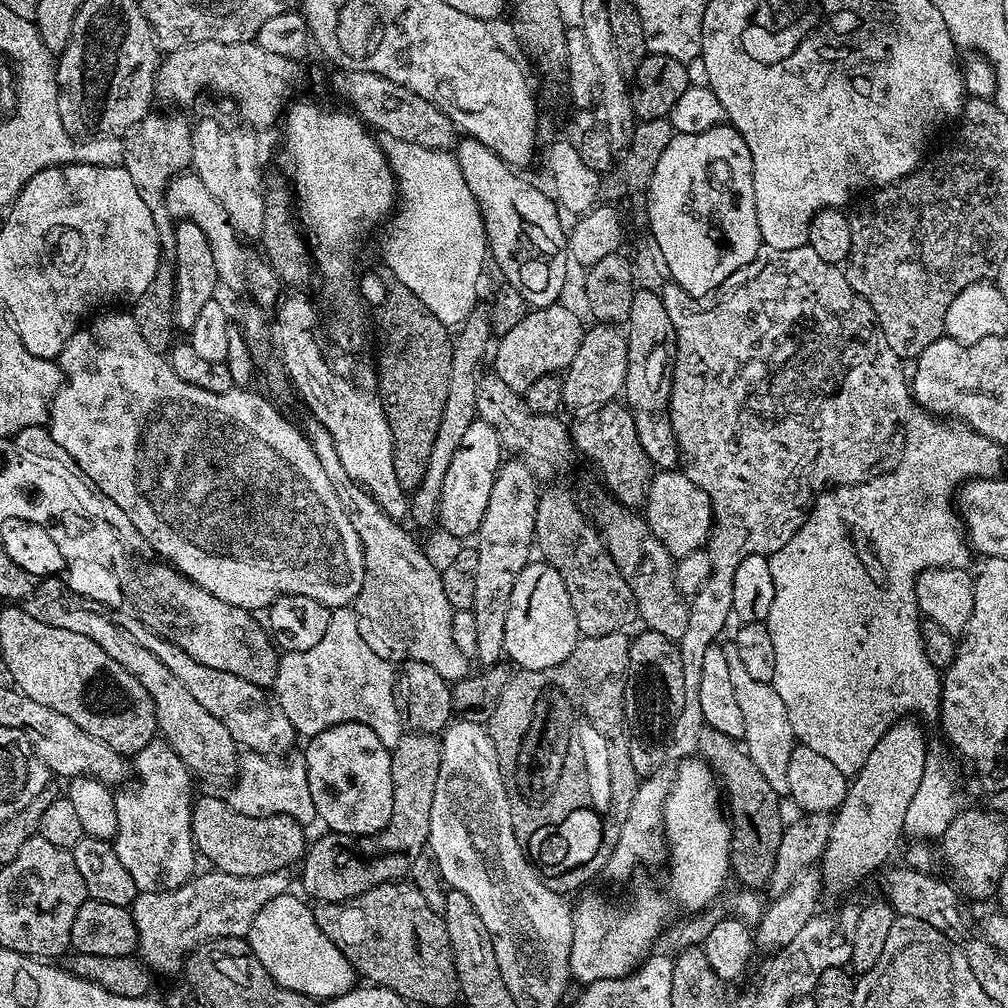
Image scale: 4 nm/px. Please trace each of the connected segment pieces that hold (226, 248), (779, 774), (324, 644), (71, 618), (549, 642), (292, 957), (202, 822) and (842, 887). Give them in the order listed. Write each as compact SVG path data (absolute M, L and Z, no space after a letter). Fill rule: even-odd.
M185 170L168 183L168 189L164 191L164 205L173 218L192 220L202 226L202 234L206 234L206 242L210 242L210 250L214 253L214 266L218 270L223 287L240 288L245 280L248 283L248 292L253 296L251 299L264 310L270 309L276 299L281 299L282 285L279 276L268 264L267 259L259 255L256 257L244 245L247 243L237 232L226 210L222 210L222 202L218 202L218 198L214 198L214 194L210 194L210 190L202 186L202 178L198 178L195 171Z
M728 642L723 645L726 654L727 669L730 670L730 683L734 686L734 695L738 707L742 709L742 719L746 722L746 730L742 741L743 747L762 770L762 778L770 782L770 786L776 791L776 795L784 798L789 795L787 786L787 766L790 763L792 749L798 741L792 733L790 718L786 714L786 702L778 698L778 690L766 682L754 682L750 674L746 674L742 658L738 655L738 646L735 642Z
M335 608L317 645L281 655L272 692L301 737L311 738L330 726L354 721L374 730L382 744L391 750L404 735L394 702L395 671L393 663L374 654L362 638L355 609Z
M36 591L33 596L23 601L24 611L30 614L30 618L38 618L38 622L46 622L46 626L58 626L58 630L70 630L74 634L86 634L90 642L98 642L110 658L122 662L142 686L146 686L146 694L154 702L156 711L156 726L159 735L163 737L169 748L173 748L182 758L182 762L188 767L189 772L200 776L229 776L237 775L238 767L238 745L234 738L230 738L230 730L214 718L214 714L203 708L196 701L194 694L146 650L146 646L139 639L136 640L128 632L123 632L112 620L107 620L100 612L95 612L92 608L87 608L84 604L75 604L64 592L44 592Z
M529 562L520 571L514 582L514 590L510 590L510 606L506 606L506 642L504 656L512 659L517 669L546 670L550 666L558 666L574 650L577 640L581 639L578 622L574 618L574 606L570 606L570 594L566 594L566 582L562 582L562 574L554 570L554 566L543 562Z
M287 892L271 899L255 915L246 937L249 951L258 958L276 984L302 993L308 999L329 1000L351 992L356 984L356 971L352 963L318 926L311 905L308 906L305 899L293 894Z
M216 796L195 797L192 806L192 842L201 857L209 860L211 867L217 872L234 874L235 876L261 876L271 872L283 872L291 869L291 864L299 865L303 861L306 851L304 840L305 825L292 817L268 816L246 817L229 808L227 799Z
M912 718L896 721L882 734L878 746L870 750L870 758L862 762L862 770L855 772L845 800L832 816L830 840L818 861L820 878L827 891L829 888L832 892L844 892L854 887L871 872L879 873L895 854L900 836L905 835L906 810L910 810L910 801L918 794L928 761L930 745L924 741L919 726Z

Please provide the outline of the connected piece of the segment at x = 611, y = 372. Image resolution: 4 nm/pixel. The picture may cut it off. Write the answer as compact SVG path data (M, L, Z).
M593 323L585 331L582 346L578 346L578 354L574 354L574 362L570 362L570 366L563 373L563 407L572 412L580 412L576 414L587 414L613 403L624 390L627 353L627 335L617 325Z

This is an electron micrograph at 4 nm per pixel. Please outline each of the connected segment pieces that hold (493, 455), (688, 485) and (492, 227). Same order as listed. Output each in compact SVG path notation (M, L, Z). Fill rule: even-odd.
M475 420L466 429L462 446L454 450L454 458L451 459L450 467L446 470L446 478L442 481L442 498L438 502L438 524L441 529L459 538L475 537L486 514L490 490L494 488L501 463L502 449L494 427L482 420ZM468 508L473 512L473 516L468 516Z
M660 470L653 475L646 489L646 495L642 505L642 515L644 519L648 521L648 529L652 531L652 536L658 538L658 542L662 542L662 546L666 546L666 550L674 558L679 558L699 548L704 548L708 542L708 535L712 533L712 503L710 502L710 498L706 498L706 490L698 490L698 486L694 486L694 482L690 482L690 478L686 478L686 474L683 470Z
M471 138L461 139L455 145L454 155L462 170L462 178L466 178L466 186L470 186L470 194L474 194L478 202L491 259L496 259L501 274L508 279L505 280L507 287L518 290L518 294L522 294L524 301L532 308L545 308L557 303L563 297L560 295L563 294L564 283L568 280L570 257L566 247L566 228L560 225L561 213L555 199L549 193L547 196L542 189L527 184L520 177L523 175L513 171L507 162L498 158L498 154L482 146L482 142Z

